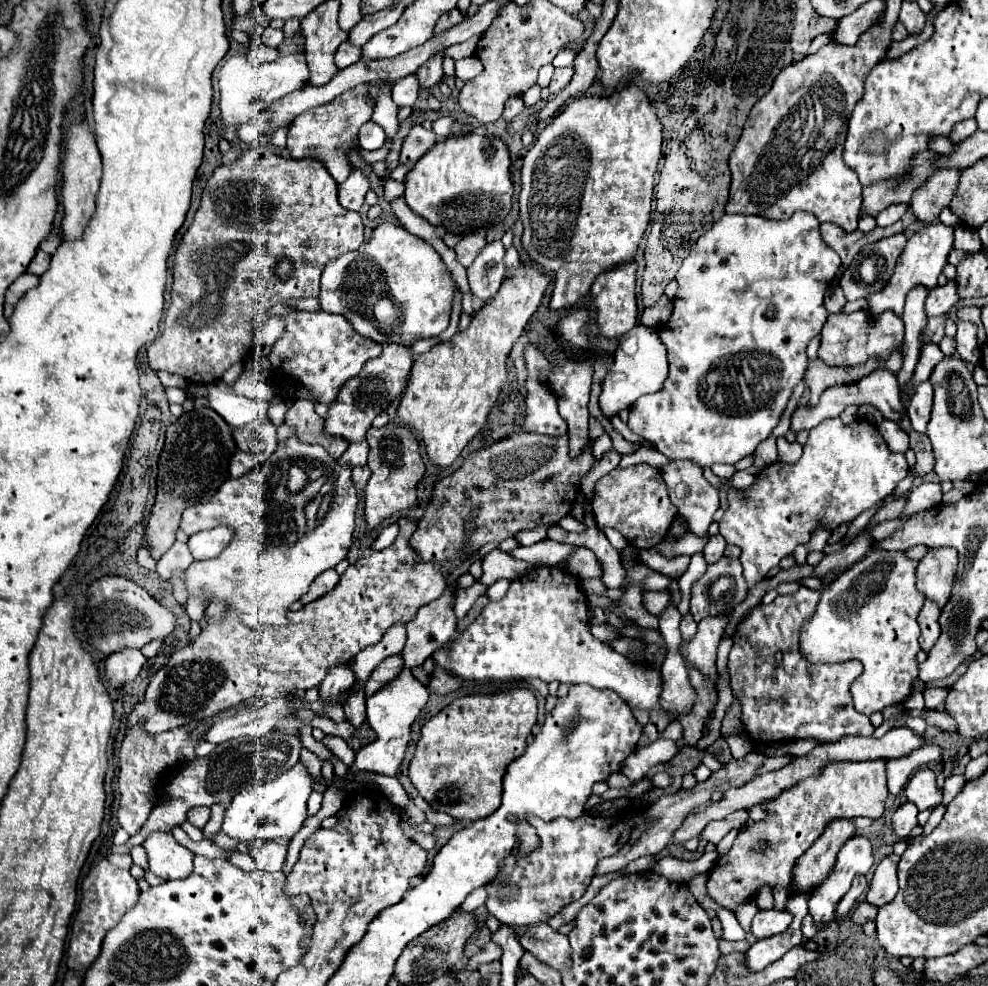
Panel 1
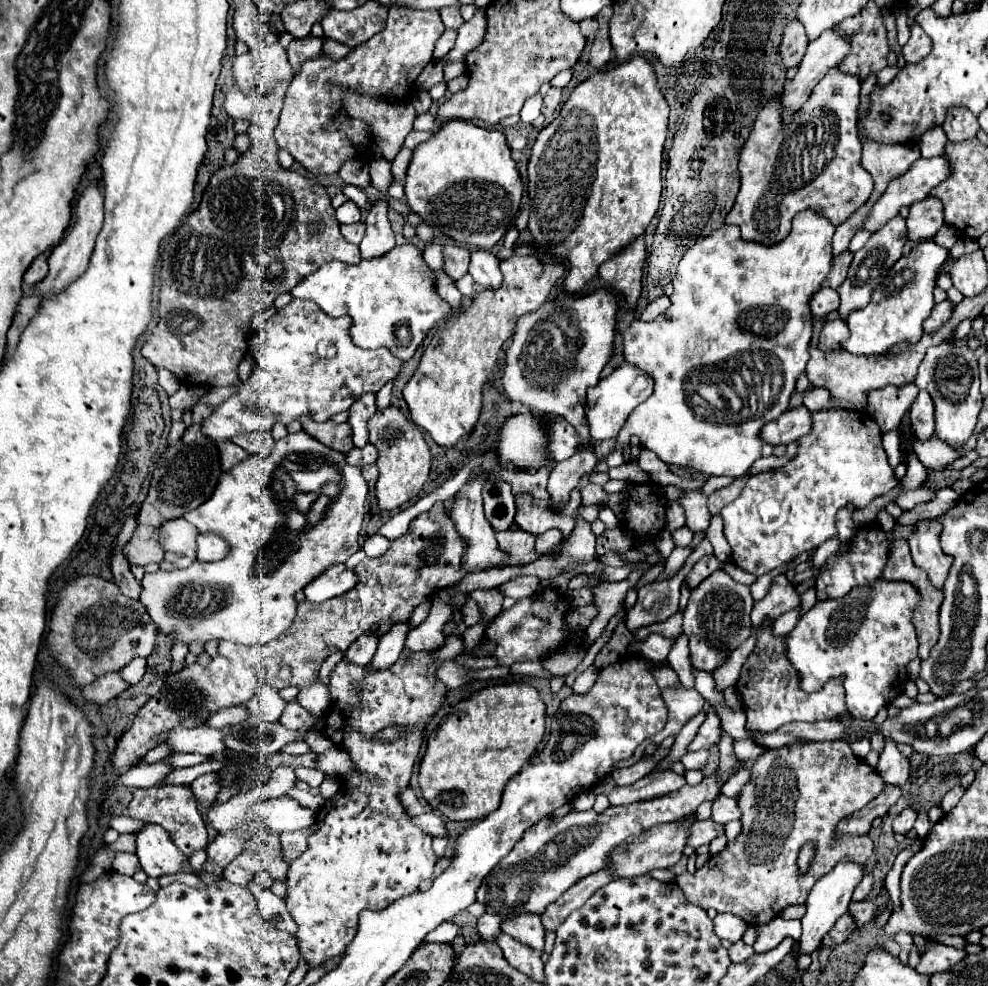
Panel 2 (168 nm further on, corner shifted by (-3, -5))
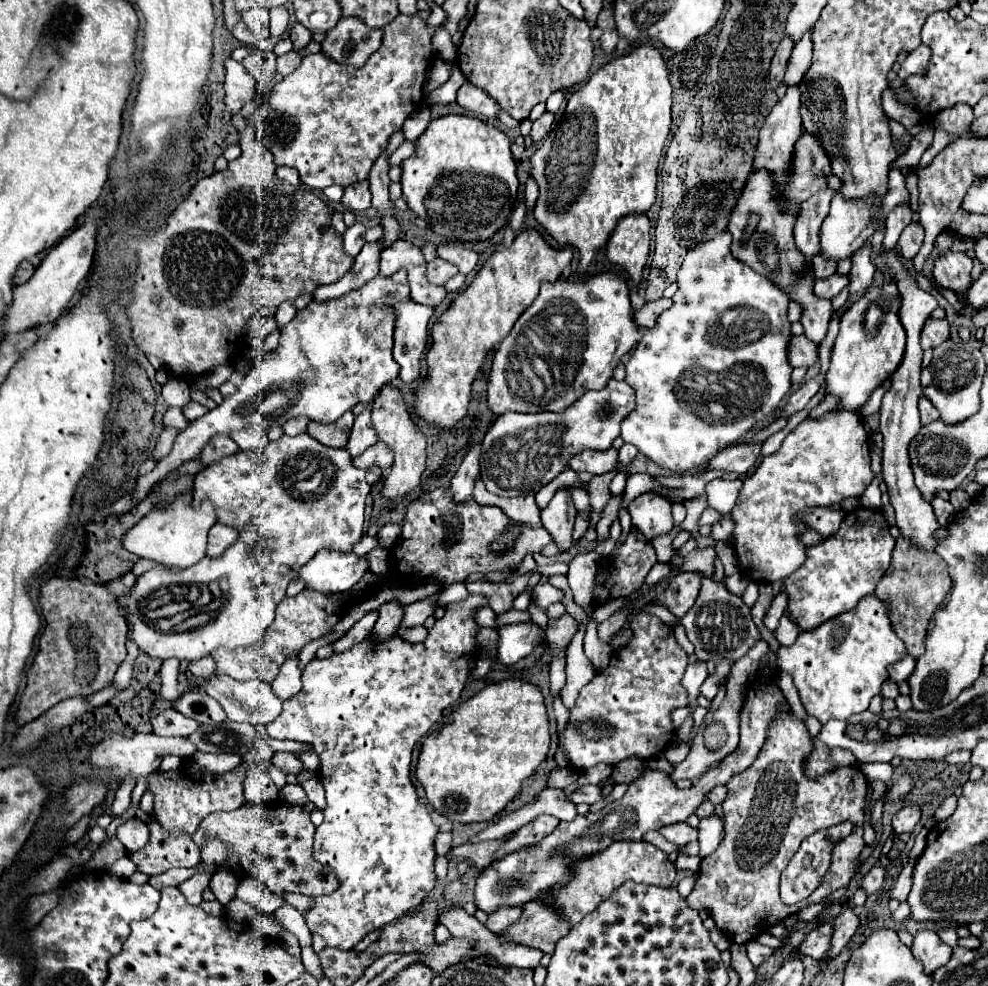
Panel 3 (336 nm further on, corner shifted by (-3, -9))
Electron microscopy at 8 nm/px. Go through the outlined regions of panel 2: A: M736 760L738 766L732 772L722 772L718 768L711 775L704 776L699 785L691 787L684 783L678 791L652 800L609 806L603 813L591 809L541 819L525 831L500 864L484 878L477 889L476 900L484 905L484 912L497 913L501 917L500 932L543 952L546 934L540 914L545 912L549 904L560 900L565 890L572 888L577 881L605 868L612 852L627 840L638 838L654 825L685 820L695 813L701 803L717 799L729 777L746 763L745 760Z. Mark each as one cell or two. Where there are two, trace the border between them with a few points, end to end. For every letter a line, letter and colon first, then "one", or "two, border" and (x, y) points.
A: two, border (539, 915), (535, 912), (522, 912), (517, 916), (502, 920)

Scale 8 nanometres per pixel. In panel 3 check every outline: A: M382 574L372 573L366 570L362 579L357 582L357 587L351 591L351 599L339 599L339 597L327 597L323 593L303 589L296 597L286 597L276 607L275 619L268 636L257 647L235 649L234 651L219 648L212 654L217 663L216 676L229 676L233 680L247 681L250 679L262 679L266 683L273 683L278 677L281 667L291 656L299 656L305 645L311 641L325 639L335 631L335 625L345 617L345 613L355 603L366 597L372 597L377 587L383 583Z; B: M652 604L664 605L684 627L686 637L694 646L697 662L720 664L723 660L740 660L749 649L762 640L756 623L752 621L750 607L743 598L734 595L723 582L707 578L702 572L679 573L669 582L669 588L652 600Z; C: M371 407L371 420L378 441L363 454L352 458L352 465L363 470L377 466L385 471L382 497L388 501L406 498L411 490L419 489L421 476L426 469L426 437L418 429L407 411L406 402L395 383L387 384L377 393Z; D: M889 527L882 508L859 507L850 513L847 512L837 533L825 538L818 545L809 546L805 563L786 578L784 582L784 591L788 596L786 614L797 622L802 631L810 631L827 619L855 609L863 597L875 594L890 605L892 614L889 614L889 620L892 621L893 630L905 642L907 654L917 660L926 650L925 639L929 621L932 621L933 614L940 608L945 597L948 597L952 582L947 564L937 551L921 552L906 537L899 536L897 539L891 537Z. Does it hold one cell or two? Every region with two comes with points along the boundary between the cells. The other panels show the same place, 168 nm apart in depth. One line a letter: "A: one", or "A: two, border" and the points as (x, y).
A: one
B: two, border (704, 576), (701, 579), (700, 589), (694, 603), (681, 618)
C: two, border (378, 440), (385, 444), (393, 455), (392, 461), (385, 471)
D: two, border (896, 539), (891, 551), (890, 563), (879, 578), (874, 588), (874, 593)

